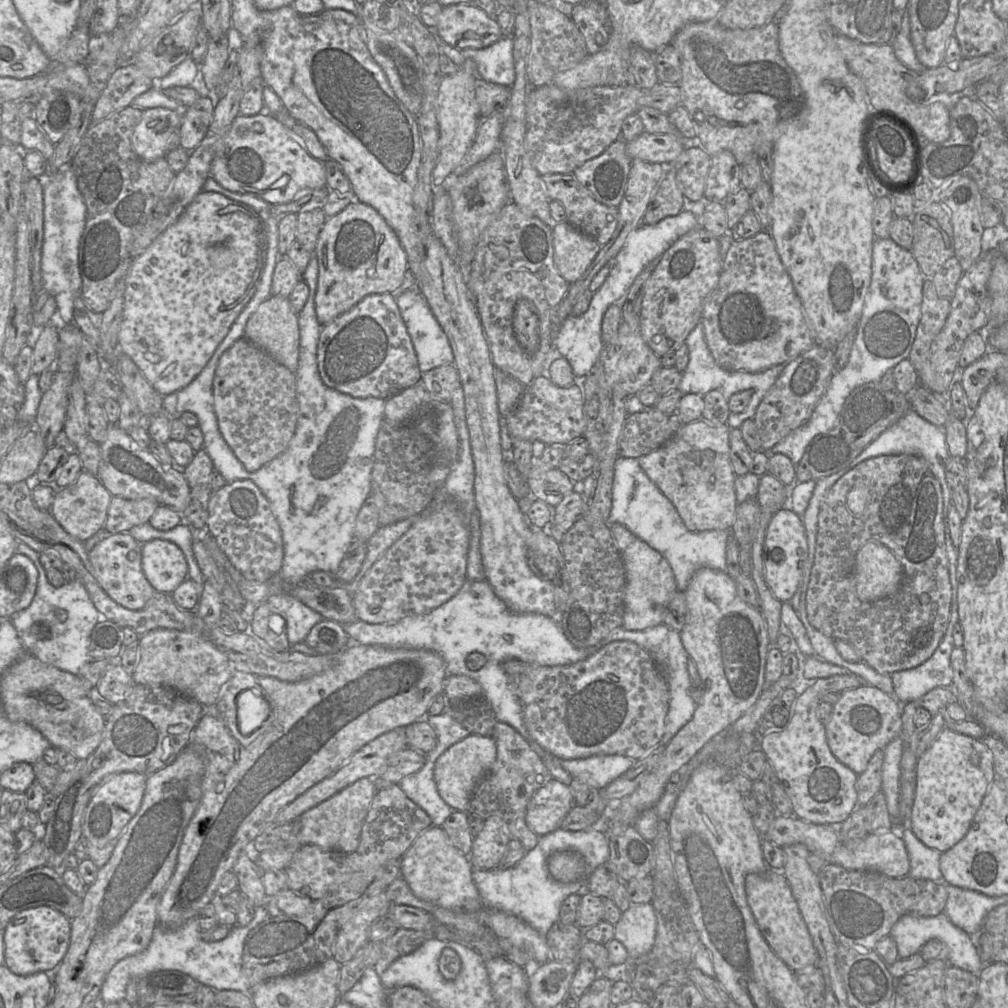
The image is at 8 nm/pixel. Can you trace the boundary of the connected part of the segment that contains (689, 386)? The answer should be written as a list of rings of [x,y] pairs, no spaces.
[[[701,321],[690,332],[685,340],[685,344],[689,350],[689,362],[687,368],[682,373],[682,378],[677,388],[683,395],[688,393],[695,393],[704,396],[708,392],[717,389],[721,391],[726,398],[729,399],[733,394],[740,391],[748,389],[753,391],[751,400],[744,411],[738,413],[730,412],[727,425],[731,429],[740,428],[746,419],[753,419],[762,399],[774,385],[785,366],[785,364],[779,364],[760,372],[735,371],[722,368],[716,363],[712,353],[707,346],[704,326]]]

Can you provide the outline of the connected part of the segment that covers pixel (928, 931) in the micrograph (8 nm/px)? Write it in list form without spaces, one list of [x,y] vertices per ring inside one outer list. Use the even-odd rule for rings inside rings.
[[[944,912],[930,917],[917,916],[914,914],[903,915],[892,927],[890,936],[896,943],[898,957],[901,959],[908,958],[919,952],[927,941],[939,939],[945,945],[944,957],[950,965],[974,974],[979,974],[985,965],[976,946],[976,937],[970,936],[955,926]]]

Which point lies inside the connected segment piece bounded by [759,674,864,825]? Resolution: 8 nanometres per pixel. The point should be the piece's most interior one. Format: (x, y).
(822, 790)

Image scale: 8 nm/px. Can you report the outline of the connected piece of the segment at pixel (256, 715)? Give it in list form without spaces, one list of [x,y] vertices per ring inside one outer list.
[[[250,689],[237,698],[238,723],[242,734],[258,729],[270,715],[270,705],[261,690]]]

